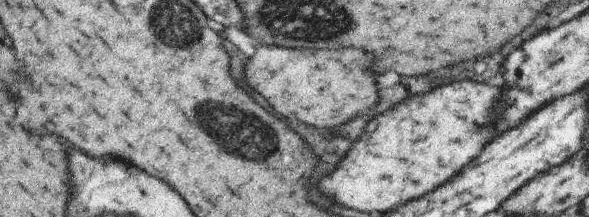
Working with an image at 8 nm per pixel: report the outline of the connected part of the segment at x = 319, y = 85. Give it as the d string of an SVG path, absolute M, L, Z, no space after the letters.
M257 47L247 59L243 75L245 83L261 95L277 115L281 95L281 117L297 117L301 123L321 129L345 123L345 119L359 115L359 111L371 107L377 99L377 93L371 87L371 75L367 73L369 61L371 55L359 49L323 49L305 55L305 51L299 49Z

